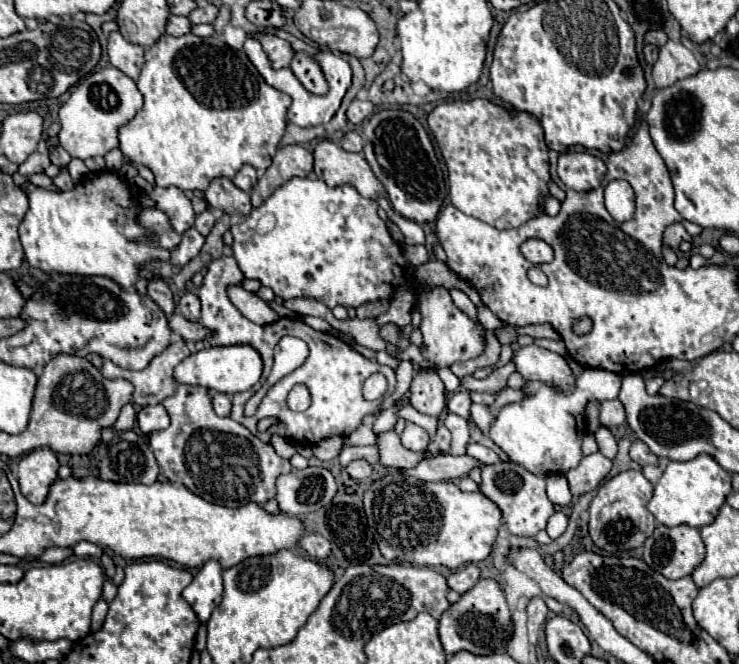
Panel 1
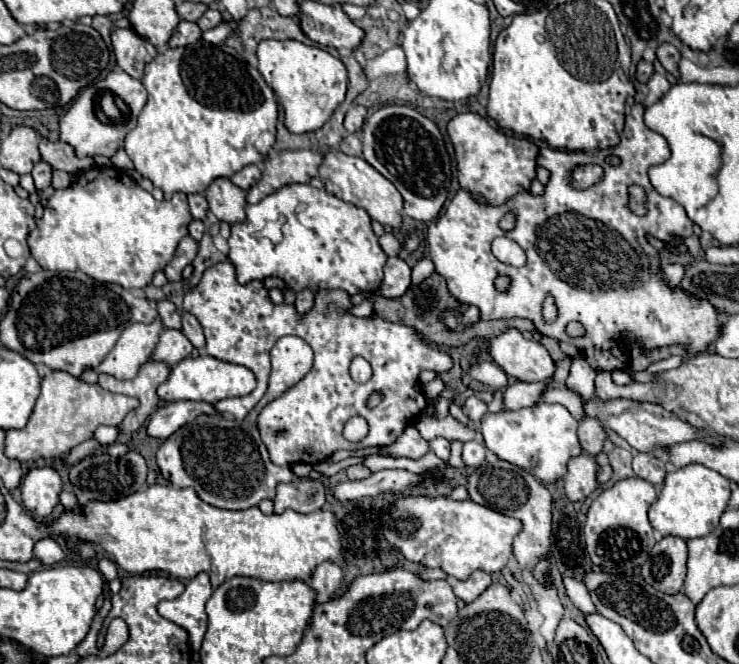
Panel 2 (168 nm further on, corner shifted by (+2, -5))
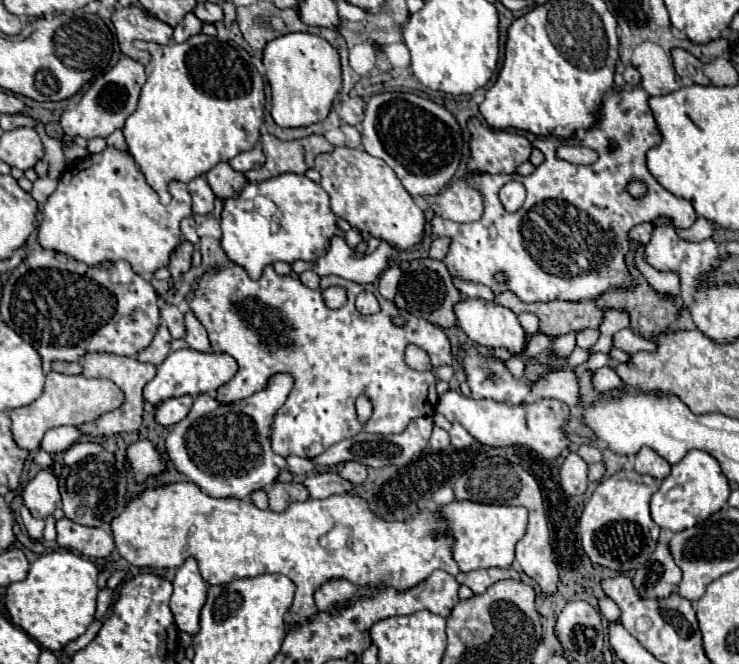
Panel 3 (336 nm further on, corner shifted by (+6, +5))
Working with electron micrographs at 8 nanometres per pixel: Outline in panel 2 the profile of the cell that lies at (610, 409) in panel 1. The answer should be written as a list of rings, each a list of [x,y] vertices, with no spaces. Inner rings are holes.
[[[585,418],[581,424],[579,424],[579,440],[581,440],[581,446],[587,454],[599,454],[603,450],[603,442],[607,438],[605,434],[605,426],[601,424],[601,420],[597,418]]]

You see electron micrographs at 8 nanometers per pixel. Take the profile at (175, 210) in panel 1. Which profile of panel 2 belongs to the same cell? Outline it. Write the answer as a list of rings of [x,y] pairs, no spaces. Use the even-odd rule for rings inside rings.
[[[91,168],[77,176],[77,180],[65,188],[55,190],[47,200],[43,216],[37,220],[35,230],[31,230],[27,244],[31,256],[43,270],[67,272],[81,270],[97,282],[113,282],[123,288],[145,288],[151,284],[155,270],[163,270],[173,258],[175,248],[183,236],[187,236],[187,226],[191,222],[191,212],[185,194],[175,194],[173,200],[157,202],[147,190],[135,184],[123,170],[117,168]]]

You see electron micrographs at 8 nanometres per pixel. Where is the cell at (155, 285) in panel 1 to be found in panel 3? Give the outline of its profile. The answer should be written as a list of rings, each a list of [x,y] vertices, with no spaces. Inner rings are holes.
[[[167,304],[165,308],[161,308],[161,318],[163,318],[163,324],[169,328],[171,336],[173,338],[185,338],[185,316],[171,304]]]

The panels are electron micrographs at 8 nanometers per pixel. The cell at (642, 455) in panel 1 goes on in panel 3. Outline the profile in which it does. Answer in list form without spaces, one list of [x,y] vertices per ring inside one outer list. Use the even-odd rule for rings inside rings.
[[[641,448],[637,454],[637,462],[635,462],[635,470],[639,474],[649,474],[657,480],[663,480],[669,476],[671,472],[671,464],[667,460],[663,460],[655,450],[651,448]]]

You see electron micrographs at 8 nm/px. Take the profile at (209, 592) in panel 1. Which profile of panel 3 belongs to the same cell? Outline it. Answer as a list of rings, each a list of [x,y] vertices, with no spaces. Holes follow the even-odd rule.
[[[187,558],[173,578],[171,612],[179,630],[195,636],[199,632],[199,612],[205,604],[209,584],[201,578],[195,558]]]

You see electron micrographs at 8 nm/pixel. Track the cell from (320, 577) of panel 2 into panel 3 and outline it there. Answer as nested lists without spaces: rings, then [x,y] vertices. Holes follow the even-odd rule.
[[[331,580],[327,584],[323,584],[323,588],[319,588],[319,592],[315,592],[315,604],[319,608],[319,612],[331,612],[337,606],[343,606],[345,602],[349,602],[355,596],[357,588],[347,582],[347,580]]]

